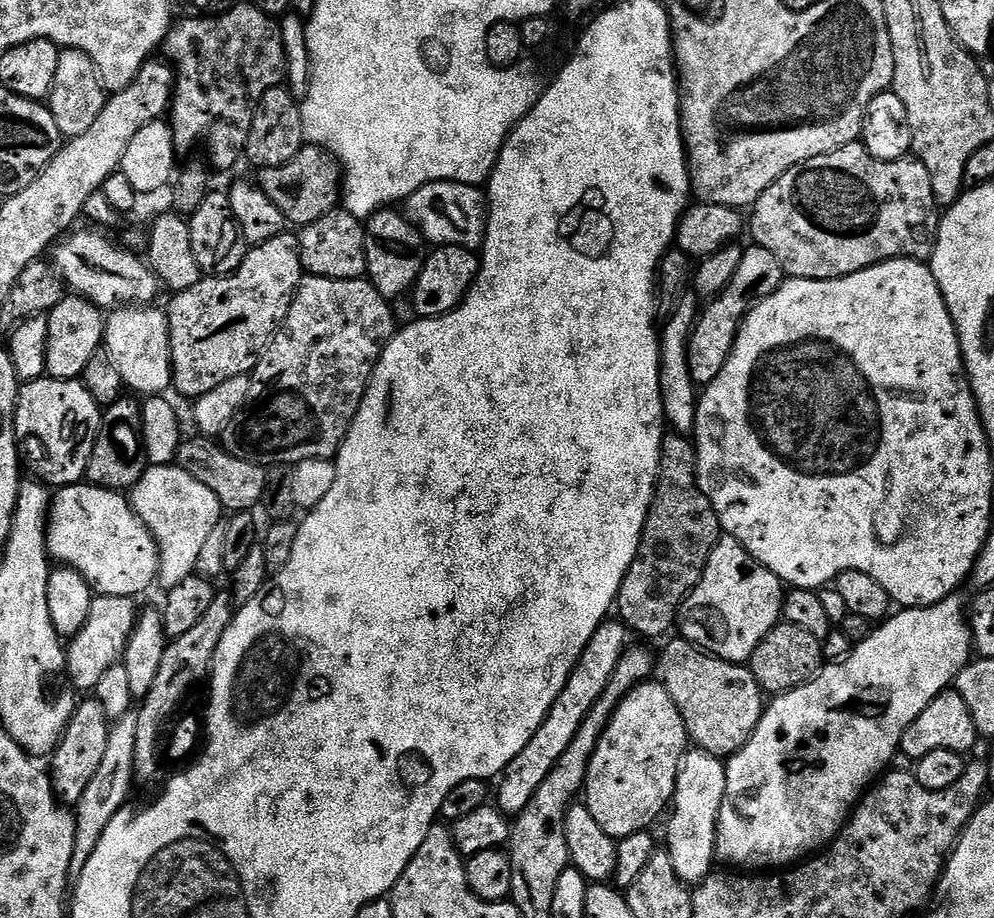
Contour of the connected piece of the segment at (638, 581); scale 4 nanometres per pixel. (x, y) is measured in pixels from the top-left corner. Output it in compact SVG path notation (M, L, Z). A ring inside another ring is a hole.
M665 435L664 445L660 448L661 459L660 475L656 482L656 495L652 497L652 505L648 511L648 520L644 524L644 533L638 546L638 554L626 570L626 578L620 587L618 597L619 619L627 624L633 633L640 636L660 636L663 632L673 631L678 620L681 604L684 603L688 593L700 583L704 577L704 568L708 565L710 554L714 546L720 541L722 529L720 520L716 517L712 503L696 483L694 464L689 457L693 455L694 444L687 435Z

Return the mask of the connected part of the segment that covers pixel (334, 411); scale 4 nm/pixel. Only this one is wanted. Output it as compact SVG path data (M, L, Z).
M305 275L299 286L296 287L296 294L288 305L288 312L280 322L276 335L269 340L264 351L259 353L254 371L251 373L252 385L250 386L250 403L243 412L239 412L225 426L222 433L222 447L225 452L234 456L241 456L244 460L252 460L256 464L273 466L272 464L285 464L291 466L299 460L332 460L340 450L340 443L348 434L348 428L355 418L356 412L360 409L362 398L368 389L368 382L372 378L372 370L384 353L384 348L392 340L398 331L398 323L392 317L393 305L384 299L382 294L373 286L371 279L361 278L359 280L335 280L334 278L322 278L321 276Z

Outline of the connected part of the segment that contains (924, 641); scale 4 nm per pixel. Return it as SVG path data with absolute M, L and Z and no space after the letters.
M953 594L928 608L905 608L897 611L897 616L889 615L883 623L873 627L872 633L865 640L859 641L850 655L844 657L842 662L825 663L808 683L799 684L798 687L777 695L773 699L776 701L773 704L771 701L765 707L764 716L758 722L746 746L739 748L726 760L726 794L722 798L722 806L716 823L717 861L725 860L728 863L725 865L735 866L740 870L784 870L819 853L825 845L839 837L840 829L844 827L850 813L857 807L862 793L889 767L891 759L894 758L896 752L900 751L904 732L914 722L914 718L918 718L918 714L922 714L922 710L926 710L926 706L930 706L930 702L934 702L938 694L949 691L956 675L973 659L970 620L966 615L966 604L963 604L958 597L959 595Z

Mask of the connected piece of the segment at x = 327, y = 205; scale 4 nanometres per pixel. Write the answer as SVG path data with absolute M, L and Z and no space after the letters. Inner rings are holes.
M305 146L300 149L290 162L273 168L262 168L258 172L260 189L282 210L285 221L289 225L303 226L310 222L318 222L327 212L332 212L342 200L342 169L340 164L325 152L315 146Z

